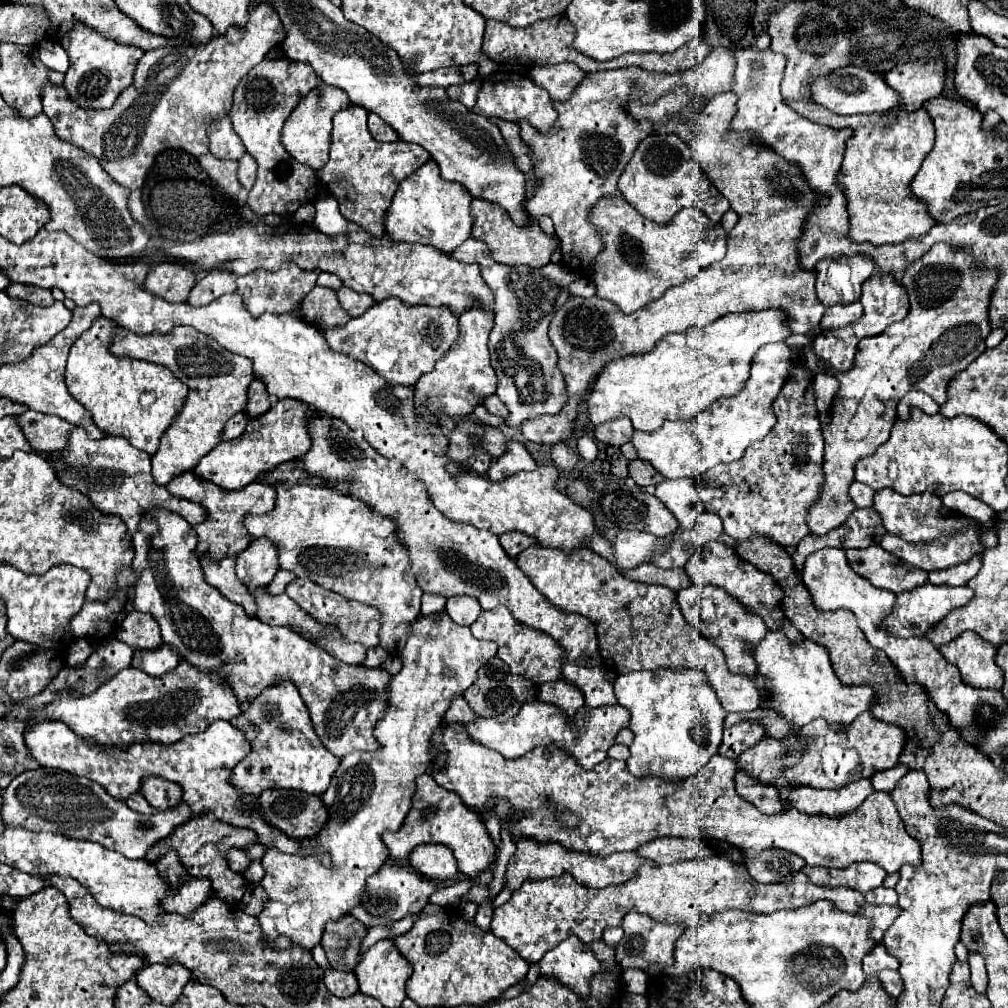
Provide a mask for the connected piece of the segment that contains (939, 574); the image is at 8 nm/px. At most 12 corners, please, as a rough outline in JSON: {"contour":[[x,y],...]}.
{"contour":[[983,553],[947,571],[931,571],[933,585],[965,585],[979,573]]}

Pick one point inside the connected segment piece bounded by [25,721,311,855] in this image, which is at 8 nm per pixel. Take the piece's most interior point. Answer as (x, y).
(201, 764)

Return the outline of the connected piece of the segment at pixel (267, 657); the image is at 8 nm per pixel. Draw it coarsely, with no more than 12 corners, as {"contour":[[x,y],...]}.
{"contour":[[163,509],[133,535],[135,609],[247,705],[299,689],[339,759],[375,751],[387,671],[345,665],[205,583]]}

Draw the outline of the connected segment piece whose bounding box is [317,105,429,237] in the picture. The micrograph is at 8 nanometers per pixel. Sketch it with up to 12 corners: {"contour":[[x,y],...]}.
{"contour":[[367,111],[332,119],[331,157],[317,171],[341,215],[385,233],[399,183],[429,153],[379,143]]}

